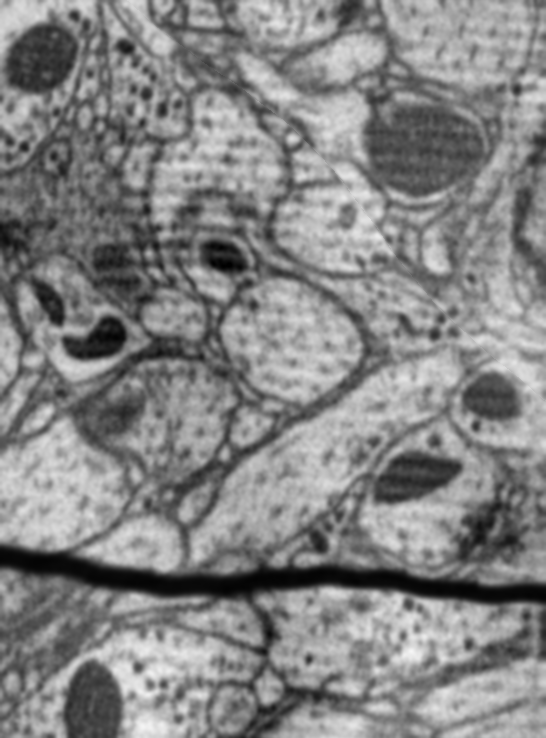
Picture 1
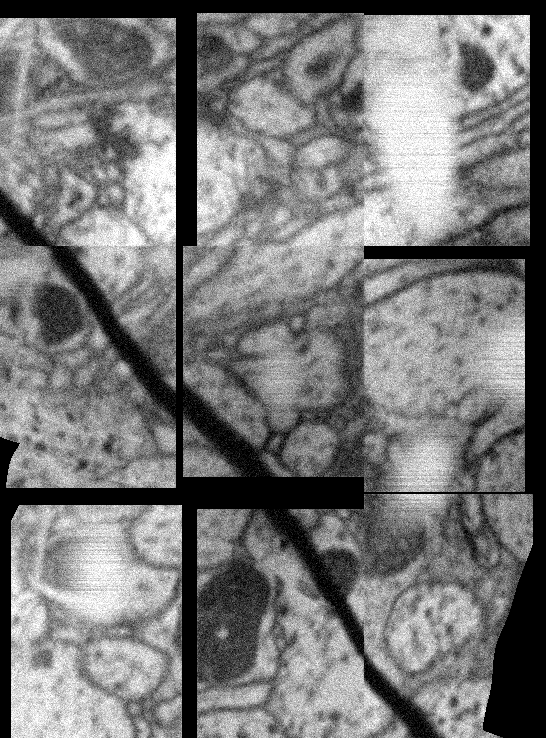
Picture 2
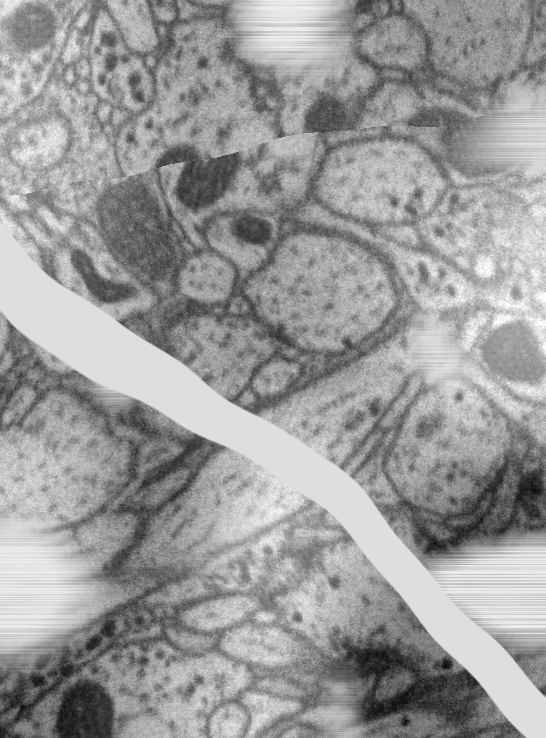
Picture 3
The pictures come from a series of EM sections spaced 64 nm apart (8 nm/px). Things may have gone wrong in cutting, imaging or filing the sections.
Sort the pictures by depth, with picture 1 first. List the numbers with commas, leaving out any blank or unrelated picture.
1, 3, 2

